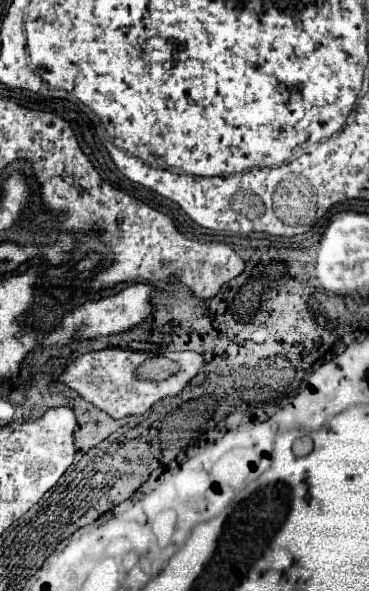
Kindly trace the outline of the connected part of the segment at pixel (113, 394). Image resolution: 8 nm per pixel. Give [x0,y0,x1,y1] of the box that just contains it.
[59,348,205,418]

